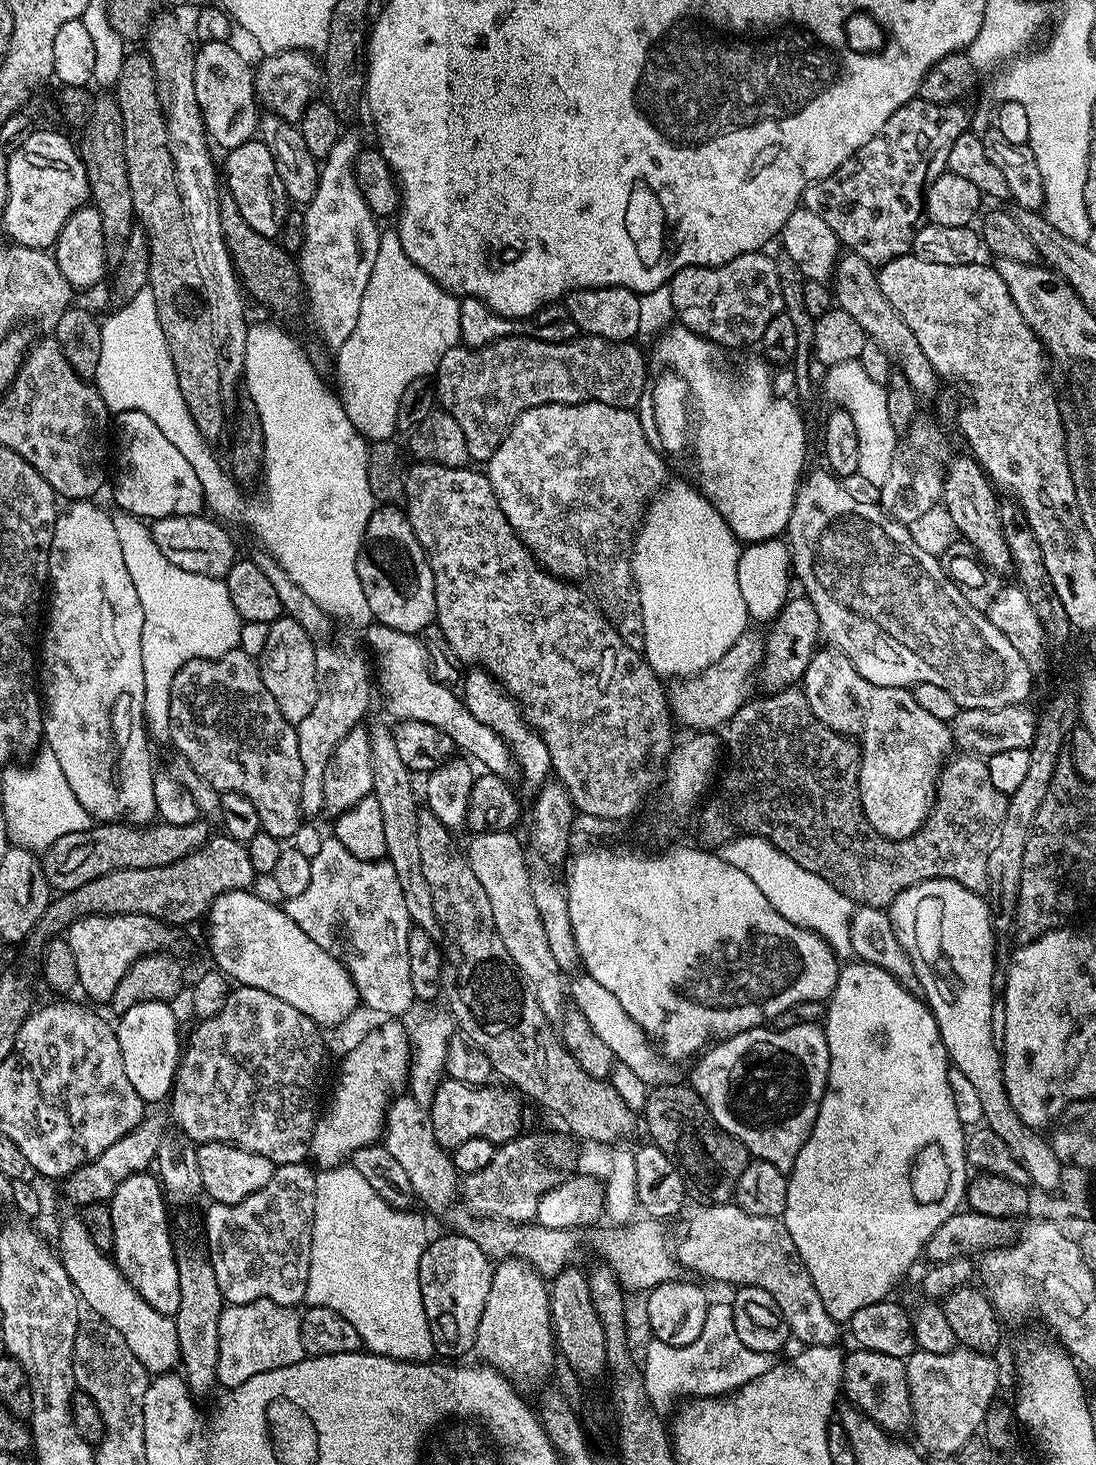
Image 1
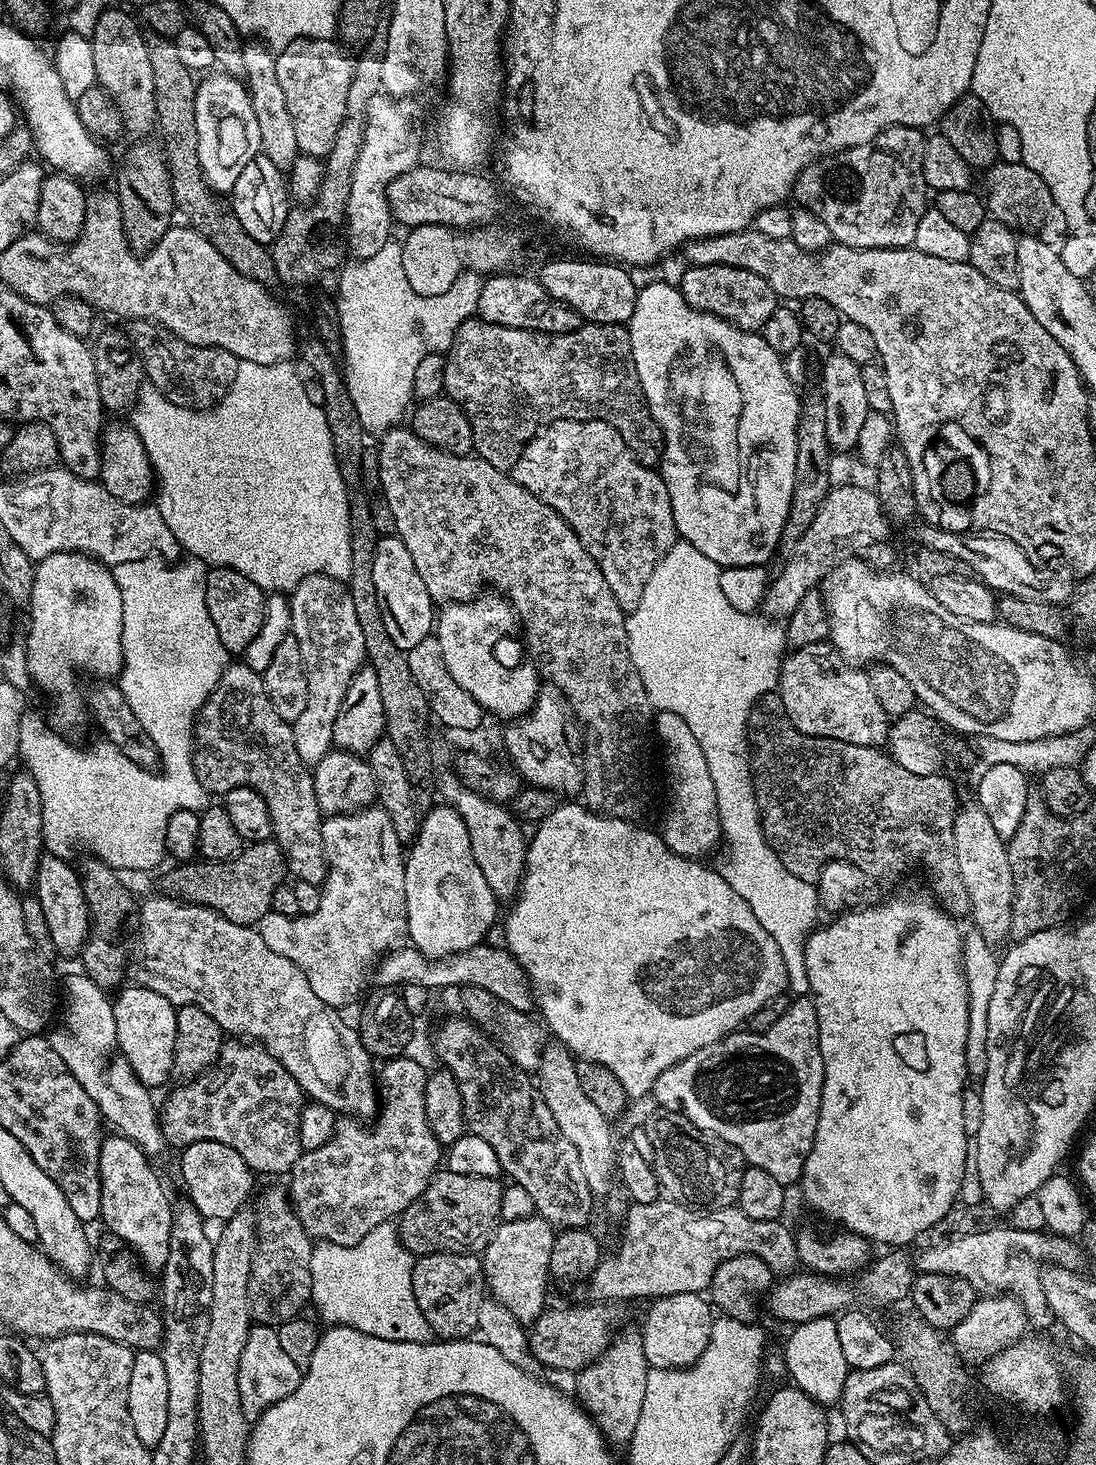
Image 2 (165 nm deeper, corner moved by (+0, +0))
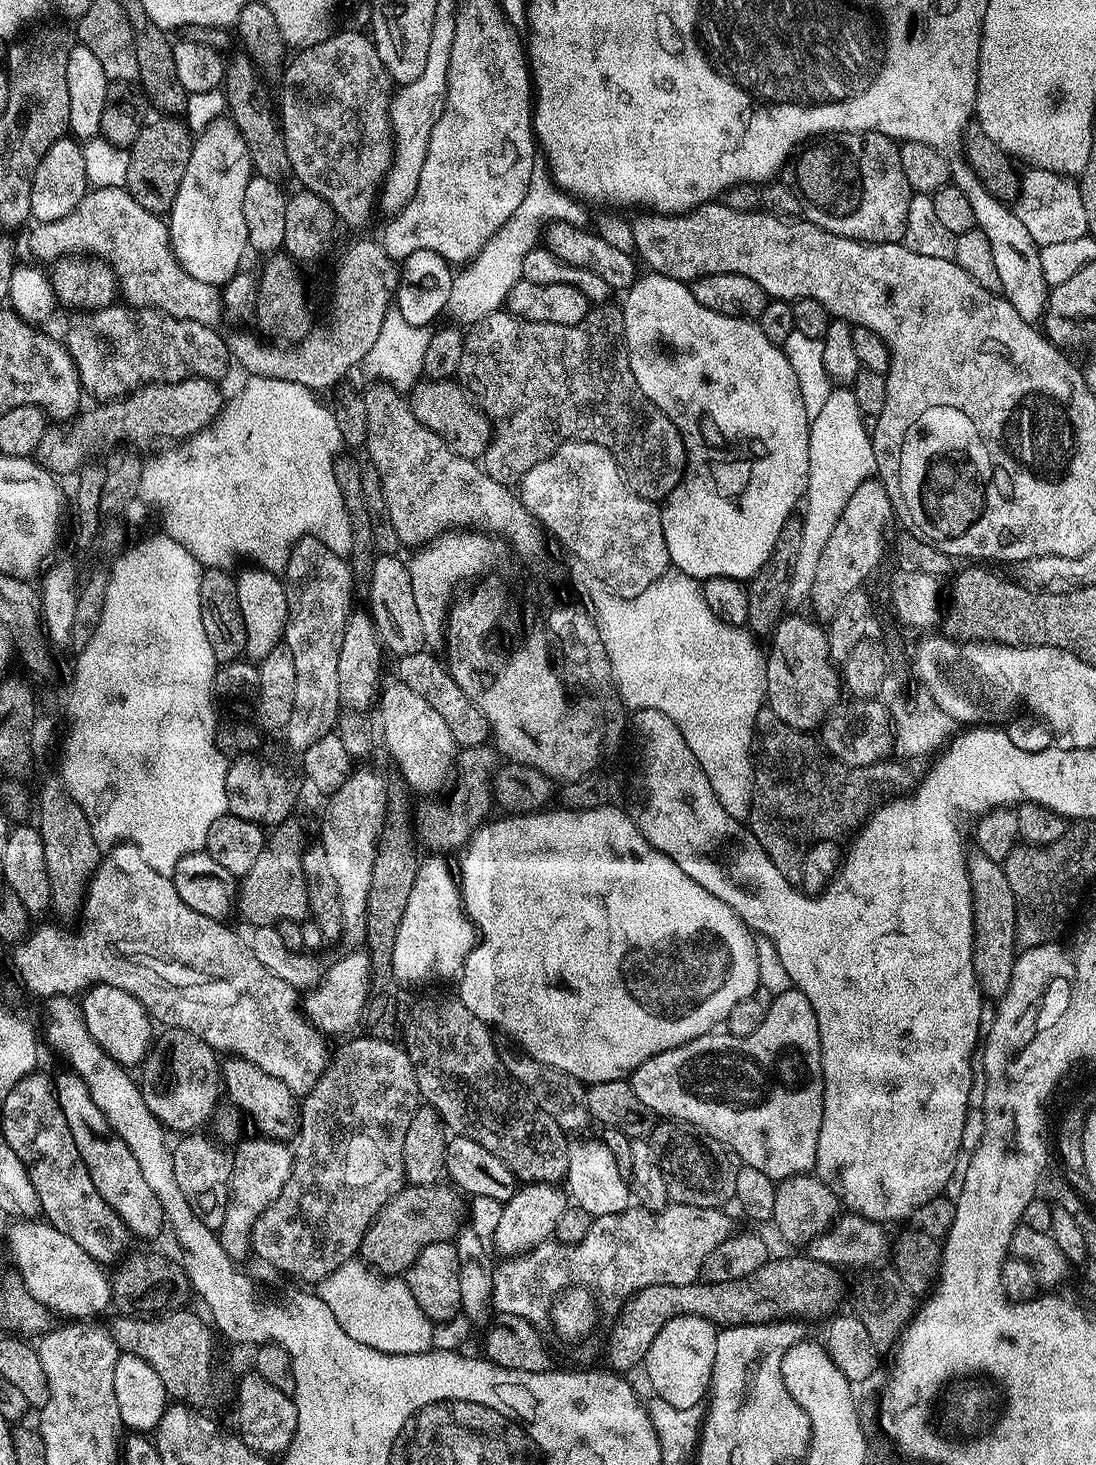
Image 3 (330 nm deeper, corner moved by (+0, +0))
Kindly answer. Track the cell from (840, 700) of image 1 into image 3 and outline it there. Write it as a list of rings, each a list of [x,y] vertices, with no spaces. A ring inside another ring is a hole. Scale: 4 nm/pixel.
[[[785,615],[770,637],[772,649],[766,652],[767,707],[772,708],[774,714],[786,722],[786,726],[797,730],[815,729],[841,699],[836,689],[838,678],[832,674],[834,668],[828,658],[828,633],[815,619],[812,620],[804,616]]]

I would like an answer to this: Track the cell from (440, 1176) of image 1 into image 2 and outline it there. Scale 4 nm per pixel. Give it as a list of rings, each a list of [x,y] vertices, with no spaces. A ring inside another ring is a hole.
[[[167,895],[152,896],[144,905],[141,903],[138,908],[140,964],[144,967],[144,973],[141,974],[139,983],[143,987],[162,994],[171,1004],[177,1006],[186,1004],[196,1005],[197,1008],[200,1008],[206,1014],[210,1014],[210,1018],[214,1018],[214,1022],[219,1026],[221,1032],[229,1037],[247,1038],[249,1041],[259,1042],[293,1076],[309,1101],[325,1104],[325,1106],[337,1114],[351,1114],[356,1118],[365,1118],[364,1116],[369,1116],[369,1118],[375,1117],[378,1112],[378,1080],[374,1075],[374,1070],[372,1074],[374,1057],[368,1053],[366,1046],[362,1046],[359,1031],[355,1027],[352,1029],[340,1017],[341,1013],[337,1009],[332,1008],[326,1002],[322,1002],[322,998],[318,998],[318,994],[314,994],[314,990],[310,990],[310,982],[306,982],[306,974],[302,974],[302,970],[298,970],[298,966],[294,962],[290,962],[290,958],[282,958],[282,954],[274,954],[274,950],[270,950],[266,946],[266,942],[262,942],[262,934],[255,927],[239,924],[238,922],[230,922],[230,918],[218,914],[213,908],[208,908],[204,904],[190,904],[187,900],[181,900],[175,895]]]

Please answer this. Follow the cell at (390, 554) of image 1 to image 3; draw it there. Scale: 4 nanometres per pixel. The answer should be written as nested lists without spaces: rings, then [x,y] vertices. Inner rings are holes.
[[[377,555],[372,561],[368,582],[367,607],[371,611],[372,621],[376,624],[376,633],[380,635],[381,645],[387,651],[389,648],[396,658],[421,651],[425,647],[422,621],[418,619],[414,586],[410,586],[407,563],[400,556]]]

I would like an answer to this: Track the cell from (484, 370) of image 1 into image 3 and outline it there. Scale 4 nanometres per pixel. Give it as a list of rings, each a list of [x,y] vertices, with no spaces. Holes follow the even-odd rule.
[[[605,302],[589,307],[586,318],[574,326],[562,326],[550,322],[530,322],[529,320],[523,320],[521,316],[513,316],[507,310],[501,310],[494,314],[486,314],[486,318],[482,318],[464,332],[464,349],[462,350],[458,380],[492,422],[494,433],[491,443],[488,444],[488,449],[484,451],[482,467],[485,474],[494,478],[494,482],[509,486],[519,485],[520,480],[527,472],[534,470],[534,466],[538,466],[538,462],[550,458],[550,454],[554,454],[554,450],[558,450],[558,446],[568,440],[594,442],[598,446],[610,450],[610,454],[620,467],[629,490],[635,496],[639,496],[641,500],[663,502],[684,479],[684,469],[688,462],[688,456],[684,452],[682,434],[674,426],[674,422],[670,422],[670,418],[666,418],[662,414],[662,410],[658,410],[658,406],[654,406],[654,402],[650,402],[650,398],[646,398],[646,394],[642,394],[642,390],[634,378],[634,370],[630,370],[628,340],[624,337],[624,309],[619,303],[612,303]]]

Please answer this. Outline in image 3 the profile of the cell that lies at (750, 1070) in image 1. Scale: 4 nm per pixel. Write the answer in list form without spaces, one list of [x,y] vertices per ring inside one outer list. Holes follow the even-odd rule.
[[[797,988],[772,997],[766,1022],[746,1038],[729,1036],[727,1031],[713,1030],[674,1050],[646,1058],[632,1071],[630,1083],[645,1106],[657,1117],[667,1118],[705,1132],[722,1142],[741,1165],[760,1170],[775,1182],[794,1175],[811,1173],[816,1167],[818,1134],[824,1113],[824,1071],[820,1061],[818,1018],[810,998]]]

